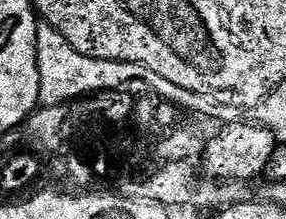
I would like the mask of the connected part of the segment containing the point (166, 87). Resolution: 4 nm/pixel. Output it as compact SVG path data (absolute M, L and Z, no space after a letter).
M41 23L37 27L37 66L39 67L39 102L42 106L46 105L64 105L68 106L69 101L76 97L85 97L88 93L98 93L104 95L113 90L124 90L129 87L132 81L146 81L153 85L155 92L166 102L172 103L178 110L186 109L189 113L198 113L201 117L206 117L209 121L221 121L222 126L234 125L240 121L246 120L246 110L239 107L231 107L219 103L214 97L199 95L187 91L183 87L175 87L175 83L167 83L163 75L155 75L142 65L127 63L126 61L104 61L83 55L63 39L55 27Z

